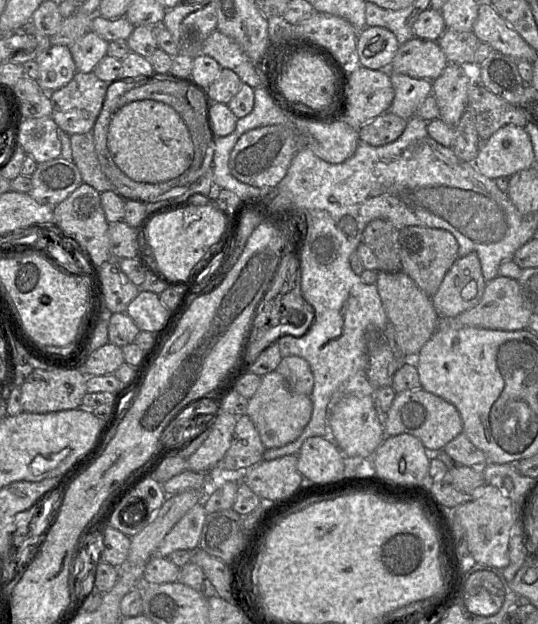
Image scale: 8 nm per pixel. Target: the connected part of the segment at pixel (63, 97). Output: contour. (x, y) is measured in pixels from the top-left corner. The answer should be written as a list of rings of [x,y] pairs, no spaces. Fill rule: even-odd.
[[[77,72],[68,84],[49,92],[52,118],[59,129],[69,135],[91,131],[102,109],[108,84],[94,72]]]

